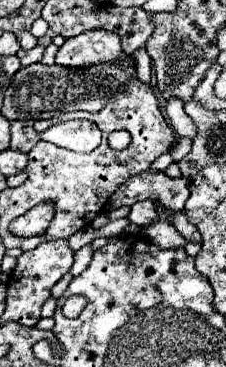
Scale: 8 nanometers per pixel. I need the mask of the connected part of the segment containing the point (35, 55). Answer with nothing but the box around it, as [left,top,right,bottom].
[16,45,46,67]

